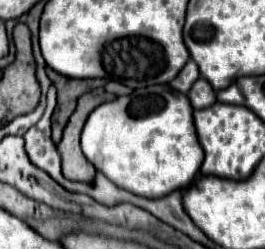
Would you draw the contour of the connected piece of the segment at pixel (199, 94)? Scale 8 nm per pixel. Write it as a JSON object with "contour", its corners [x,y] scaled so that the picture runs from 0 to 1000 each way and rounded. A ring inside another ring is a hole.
{"contour":[[[743,317],[713,365],[713,406],[728,438],[774,438],[781,422],[804,422],[819,406],[811,382],[819,382],[811,357],[774,317]]]}

